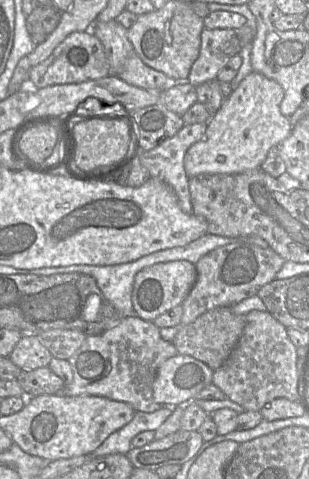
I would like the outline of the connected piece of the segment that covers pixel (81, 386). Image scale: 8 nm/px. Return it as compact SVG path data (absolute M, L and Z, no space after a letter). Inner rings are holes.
M138 316L121 322L98 335L86 335L82 345L67 360L72 368L73 381L60 394L68 396L101 396L129 404L134 411L154 412L161 405L153 398L153 383L160 365L178 350L172 342L162 339L160 328L152 321Z

